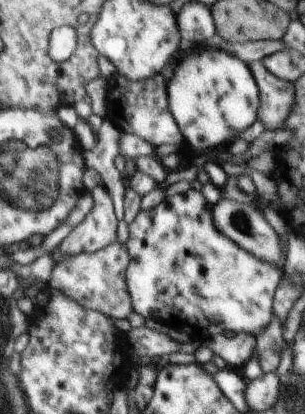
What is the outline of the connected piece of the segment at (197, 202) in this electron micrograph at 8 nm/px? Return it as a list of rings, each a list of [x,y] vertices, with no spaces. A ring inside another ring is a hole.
[[[191,188],[186,193],[167,196],[159,205],[150,210],[141,210],[137,216],[133,216],[134,220],[129,222],[129,239],[126,248],[130,255],[130,262],[126,271],[126,284],[129,295],[132,297],[132,306],[135,312],[139,313],[146,319],[157,319],[165,325],[187,332],[193,341],[200,341],[203,334],[216,336],[219,334],[233,331],[233,333],[243,332],[250,336],[256,336],[261,330],[264,330],[274,318],[274,293],[283,277],[283,270],[257,259],[252,253],[241,249],[234,241],[231,241],[224,233],[221,233],[215,225],[212,209],[213,204],[209,203],[203,196],[201,191]]]

